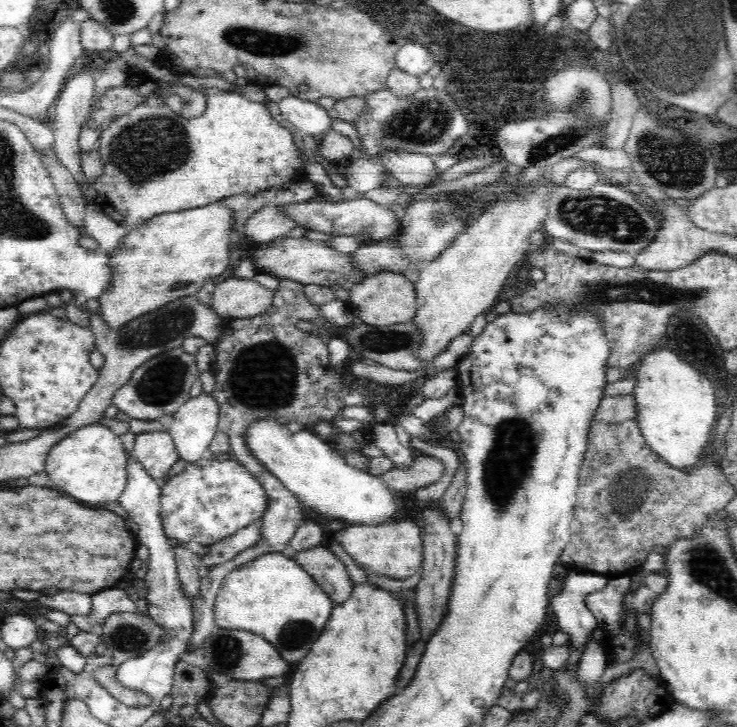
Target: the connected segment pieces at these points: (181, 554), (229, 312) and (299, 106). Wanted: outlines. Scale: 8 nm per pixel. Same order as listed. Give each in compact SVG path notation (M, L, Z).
M178 544L174 549L175 561L177 564L177 573L179 578L179 585L181 586L184 596L190 598L199 594L200 590L200 576L198 575L198 568L200 568L200 556L183 545Z
M230 277L216 282L211 304L223 318L248 318L271 308L274 290L254 279Z
M290 94L279 100L279 108L287 122L292 122L304 136L309 134L314 137L332 130L332 114L317 101Z

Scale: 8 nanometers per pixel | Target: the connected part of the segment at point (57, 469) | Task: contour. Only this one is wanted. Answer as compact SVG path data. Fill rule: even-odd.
M101 424L84 426L54 442L47 452L44 471L62 493L88 506L119 501L128 484L127 453L120 435Z

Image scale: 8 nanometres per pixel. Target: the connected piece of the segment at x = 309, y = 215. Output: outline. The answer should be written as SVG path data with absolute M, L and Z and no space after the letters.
M365 197L344 200L344 202L332 202L322 198L294 202L286 206L285 216L289 216L297 223L297 226L308 228L309 231L328 232L333 237L355 236L364 240L365 243L388 241L400 234L400 220L394 216L394 212Z

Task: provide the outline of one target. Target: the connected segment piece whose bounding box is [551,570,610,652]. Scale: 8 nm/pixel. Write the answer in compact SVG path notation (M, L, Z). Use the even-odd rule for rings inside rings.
M570 571L564 577L561 589L552 596L551 605L558 620L559 631L566 632L569 635L567 645L571 644L572 646L582 648L583 652L587 639L592 637L592 632L599 630L597 620L592 611L586 607L584 600L586 600L586 596L589 594L601 591L606 586L609 578L609 576L596 571Z

